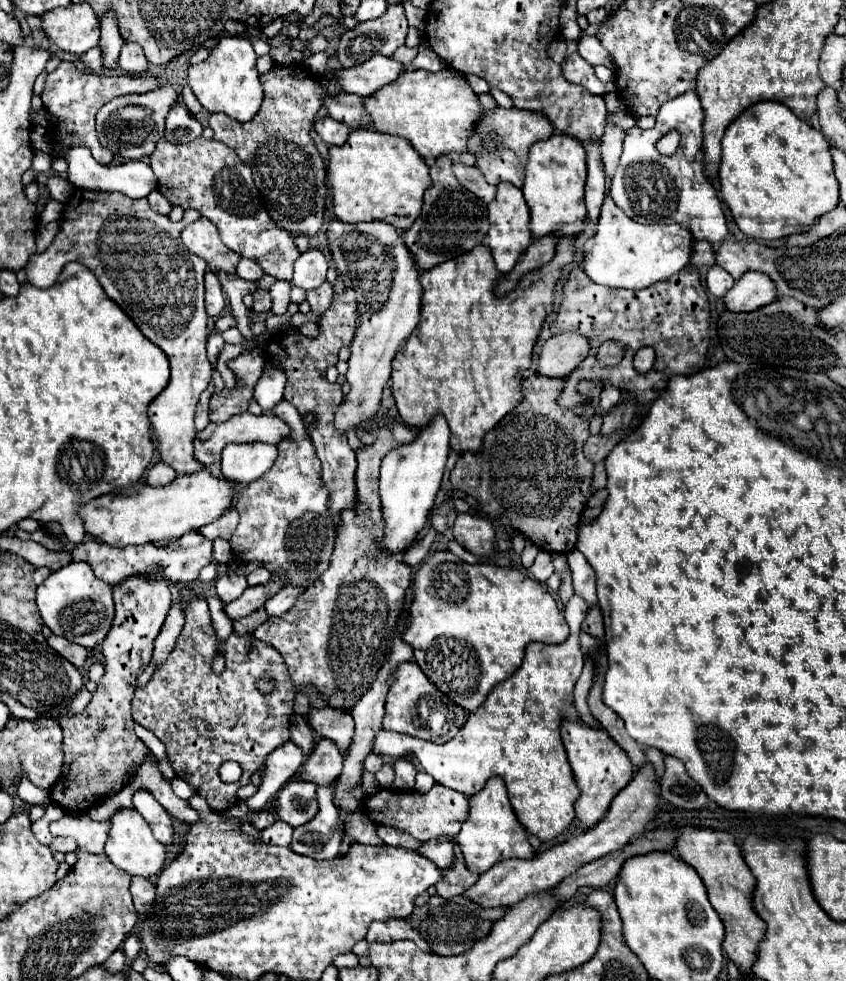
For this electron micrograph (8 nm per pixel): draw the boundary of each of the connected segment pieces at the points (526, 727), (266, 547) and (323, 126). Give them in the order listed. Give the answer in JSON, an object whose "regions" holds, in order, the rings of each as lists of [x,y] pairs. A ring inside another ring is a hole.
{"regions":[[[[570,635],[566,643],[558,645],[532,641],[526,647],[522,669],[518,667],[512,677],[488,693],[486,701],[468,717],[454,739],[436,745],[380,729],[374,737],[372,753],[390,757],[414,755],[436,783],[468,797],[478,793],[490,777],[500,775],[518,821],[542,841],[556,839],[572,823],[574,797],[580,793],[560,739],[560,725],[564,719],[580,721],[572,691],[582,665],[578,635]]],[[[280,401],[278,407],[274,409],[274,415],[280,417],[290,427],[292,435],[278,443],[278,459],[274,461],[274,467],[264,477],[260,477],[252,485],[244,485],[236,489],[234,505],[240,513],[240,523],[230,537],[230,545],[238,561],[242,563],[258,561],[260,567],[266,567],[270,573],[280,575],[282,579],[286,579],[288,585],[300,585],[302,589],[308,589],[326,571],[326,565],[330,565],[336,527],[326,505],[328,491],[320,481],[320,461],[318,455],[314,453],[314,443],[308,437],[302,415],[288,401]]],[[[318,117],[314,121],[316,133],[328,143],[328,145],[342,145],[348,139],[350,127],[342,125],[340,121],[334,121],[332,117]]]]}

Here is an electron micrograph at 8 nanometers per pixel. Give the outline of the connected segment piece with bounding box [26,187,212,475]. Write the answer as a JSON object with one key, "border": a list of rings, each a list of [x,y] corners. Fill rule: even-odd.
{"border":[[[76,187],[70,199],[66,201],[66,209],[60,219],[60,231],[56,233],[52,245],[38,255],[32,255],[26,267],[28,281],[40,289],[46,289],[58,281],[58,273],[70,261],[86,265],[104,287],[106,295],[116,301],[126,315],[136,323],[136,327],[156,343],[170,359],[170,381],[166,389],[150,403],[148,419],[152,431],[158,441],[158,451],[162,463],[170,465],[178,475],[190,475],[206,469],[194,457],[194,411],[200,393],[208,387],[212,379],[212,367],[206,359],[206,339],[208,339],[208,315],[204,309],[204,271],[206,261],[190,253],[182,241],[180,231],[200,217],[198,211],[186,209],[182,221],[170,221],[166,215],[160,215],[150,209],[146,199],[128,199],[122,193],[104,193],[104,191],[86,191]]]}

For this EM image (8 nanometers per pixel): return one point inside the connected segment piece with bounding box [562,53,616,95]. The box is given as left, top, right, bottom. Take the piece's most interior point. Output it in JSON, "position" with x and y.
{"position":[576,70]}

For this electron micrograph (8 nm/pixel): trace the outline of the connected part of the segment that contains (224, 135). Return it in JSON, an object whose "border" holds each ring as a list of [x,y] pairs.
{"border":[[[302,63],[290,67],[274,65],[266,75],[260,75],[264,101],[252,121],[240,123],[224,113],[212,113],[208,117],[214,139],[238,153],[240,161],[252,169],[256,187],[266,187],[270,217],[278,221],[294,221],[296,237],[318,235],[326,213],[326,167],[310,135],[310,125],[322,107],[320,97],[324,93],[316,79],[318,77],[304,69]]]}

